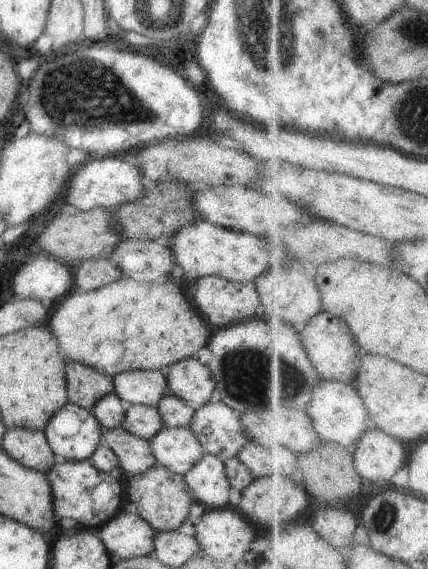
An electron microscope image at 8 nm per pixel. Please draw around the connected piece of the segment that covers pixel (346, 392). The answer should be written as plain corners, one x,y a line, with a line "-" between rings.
323,380
317,394
315,394
315,402
309,408
311,418
315,420
315,426
319,430
319,434
325,440
337,442
349,450
355,450
359,440
365,436
365,432
371,428
369,426
369,408
365,406
363,396
359,394
359,390
351,384
343,384
343,382
327,382

